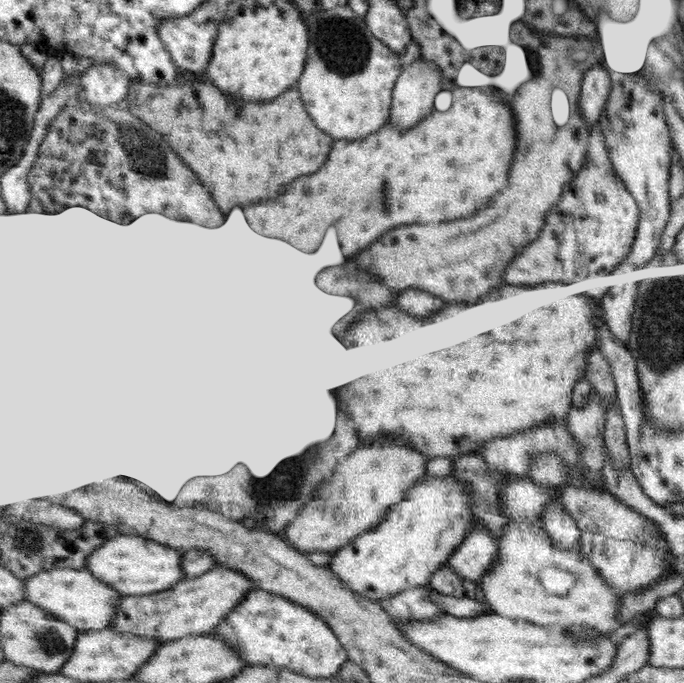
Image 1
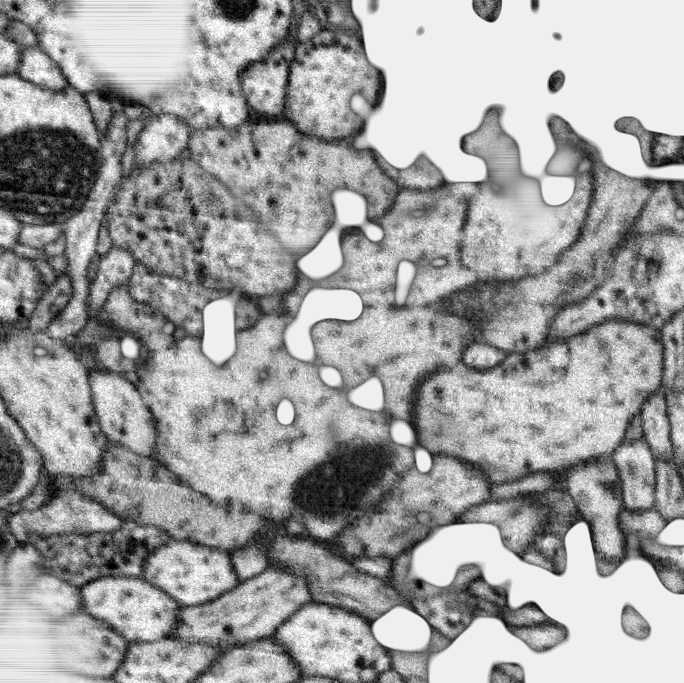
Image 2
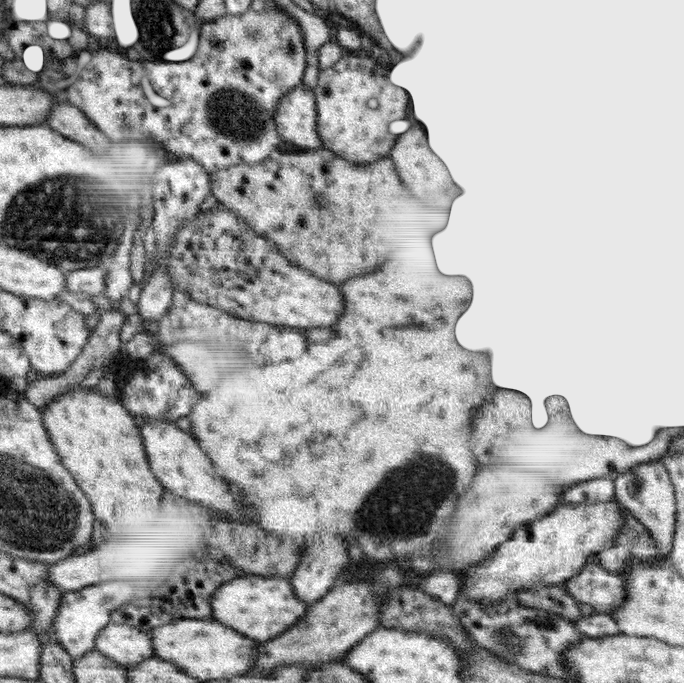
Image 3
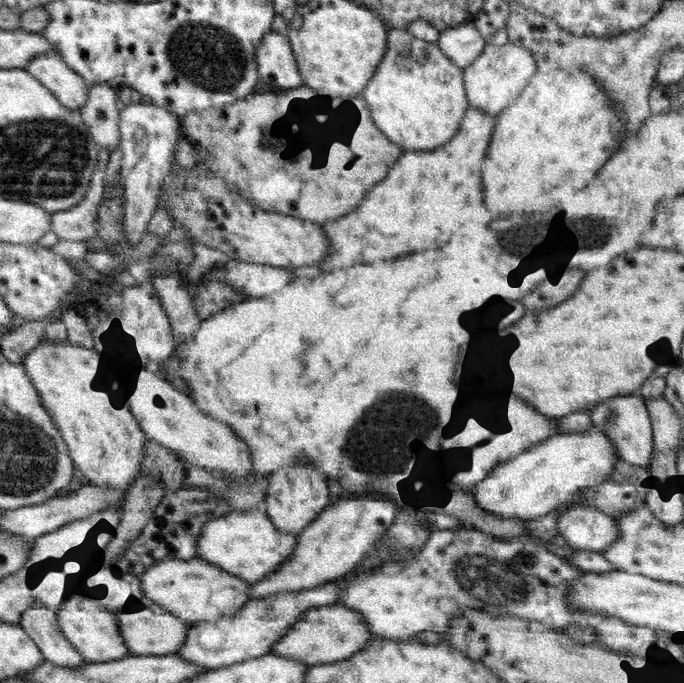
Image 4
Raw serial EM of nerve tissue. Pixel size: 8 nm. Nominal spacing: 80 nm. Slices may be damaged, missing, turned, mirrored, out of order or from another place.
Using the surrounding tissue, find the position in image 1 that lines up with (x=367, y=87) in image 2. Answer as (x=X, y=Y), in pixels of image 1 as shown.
(x=301, y=44)

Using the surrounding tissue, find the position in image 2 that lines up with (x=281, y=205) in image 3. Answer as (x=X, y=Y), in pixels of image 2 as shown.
(x=253, y=173)

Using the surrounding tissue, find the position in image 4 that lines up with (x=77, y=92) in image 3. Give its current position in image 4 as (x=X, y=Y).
(x=47, y=34)

